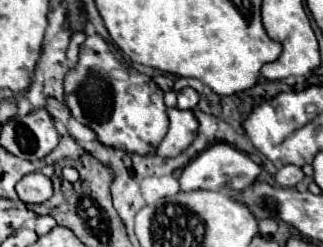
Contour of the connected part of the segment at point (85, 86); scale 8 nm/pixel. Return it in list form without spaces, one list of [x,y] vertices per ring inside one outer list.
[[[99,34],[87,36],[79,46],[79,62],[65,74],[63,90],[71,116],[89,126],[103,146],[149,156],[169,130],[163,90],[147,74],[135,72],[133,76]]]

